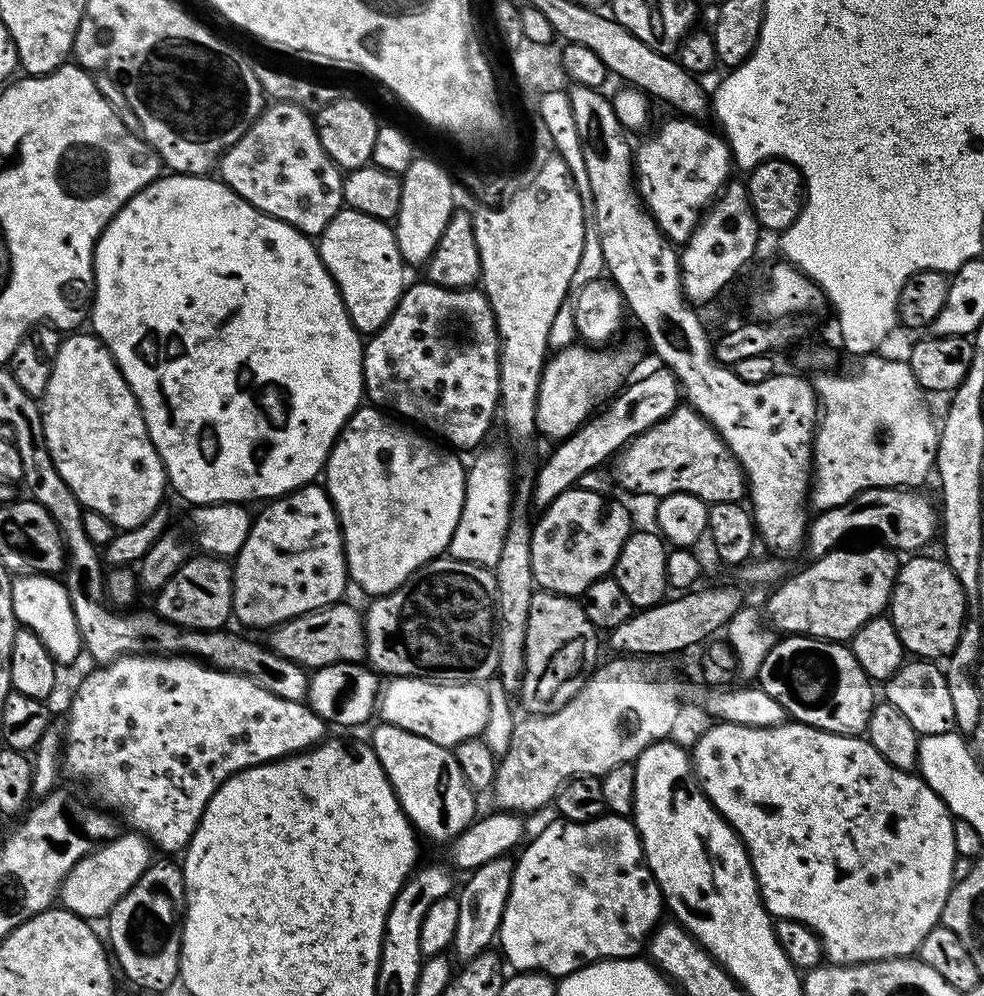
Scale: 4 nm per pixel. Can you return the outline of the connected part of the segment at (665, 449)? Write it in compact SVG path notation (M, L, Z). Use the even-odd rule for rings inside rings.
M697 412L692 415L692 422L678 420L680 414L674 414L674 418L668 416L668 422L662 418L650 426L650 430L628 441L615 461L625 493L641 492L662 497L685 492L694 494L694 498L702 498L709 506L716 503L741 503L745 499L745 469L741 468L732 449L707 419Z

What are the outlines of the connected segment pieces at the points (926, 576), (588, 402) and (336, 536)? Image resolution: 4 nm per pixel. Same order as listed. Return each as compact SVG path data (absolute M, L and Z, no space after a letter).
M916 554L899 565L896 584L892 588L890 619L905 653L916 658L947 657L955 648L966 621L966 605L962 586L943 559L934 560L928 554Z
M628 340L617 348L608 347L612 346L573 346L549 355L540 375L536 399L536 427L541 437L549 436L552 442L563 440L585 423L605 403L606 398L629 379L628 371L640 360L639 346Z
M319 483L306 484L287 496L273 499L265 508L268 509L260 517L253 519L245 544L234 556L232 616L252 628L271 630L296 616L337 603L343 597L340 595L344 587L349 587L350 577L344 557L344 534L336 517L336 507Z

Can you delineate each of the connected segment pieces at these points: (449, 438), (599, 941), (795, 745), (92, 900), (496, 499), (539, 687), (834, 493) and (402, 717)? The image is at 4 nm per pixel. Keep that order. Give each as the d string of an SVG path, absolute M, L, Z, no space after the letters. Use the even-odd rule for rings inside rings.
M431 282L423 283L405 287L387 322L367 337L364 391L375 407L397 417L405 416L400 418L413 420L408 421L413 425L421 424L416 425L421 429L429 428L424 429L429 433L437 432L432 434L445 445L456 450L479 449L485 443L484 435L492 428L492 419L495 416L497 419L500 406L500 331L496 329L492 307L483 291L475 287L443 288Z
M611 814L586 822L555 819L523 845L524 853L520 861L515 861L498 933L503 959L507 963L509 960L516 972L542 972L563 978L598 960L639 957L661 923L660 911L663 913L666 905L644 860L644 847L635 823L627 816Z
M716 722L711 725L713 728L708 728L696 740L696 745L691 745L690 759L692 761L692 771L695 779L698 781L700 788L704 791L704 797L714 805L719 812L727 820L728 825L737 832L739 836L748 836L748 838L758 838L756 842L756 856L760 856L760 872L756 876L757 883L760 886L770 886L770 882L776 882L776 900L770 900L769 913L776 918L790 918L802 922L811 928L816 933L816 937L820 939L820 944L824 948L824 955L831 963L834 964L870 964L873 960L898 960L901 958L908 958L919 949L922 938L926 938L926 934L930 934L930 930L940 924L940 915L946 906L946 898L948 891L952 889L953 881L951 878L951 871L954 868L954 862L958 857L958 850L956 850L956 832L952 829L954 825L954 817L949 812L948 807L942 802L942 798L938 798L938 794L934 794L934 790L930 790L930 786L925 780L920 779L919 775L912 772L903 772L895 768L890 762L886 762L886 758L882 758L882 754L878 754L878 750L874 750L872 743L859 736L843 736L842 734L834 734L827 732L821 728L815 728L809 724L802 724L799 722L785 722L778 726L770 726L769 728L759 728L758 726L742 726L741 724L725 724L723 722Z
M128 830L125 836L112 840L109 844L101 843L99 847L82 857L66 874L66 878L60 887L58 900L63 907L67 908L75 916L82 916L89 922L96 922L96 919L107 917L109 910L142 878L142 874L153 863L154 848L149 841L145 840L139 832Z
M487 448L479 453L481 456L473 464L467 465L462 515L458 518L458 526L454 526L454 534L446 552L453 560L495 569L502 555L503 540L511 518L514 473L512 474L512 460L506 449Z
M536 590L532 594L530 624L525 630L524 678L522 695L529 709L540 710L556 696L556 691L580 671L591 673L597 667L596 636L598 630L584 613L583 603L570 596Z
M869 354L857 364L859 366L852 374L842 376L839 372L822 372L812 382L820 413L813 437L810 500L819 511L840 508L870 488L921 487L935 467L939 427L922 402L924 390L916 379L915 369L907 361L882 358L880 354Z
M397 676L389 679L387 683L383 685L380 699L378 701L378 716L385 724L393 724L398 726L402 730L410 730L414 734L418 734L422 738L430 738L430 742L438 742L438 746L443 748L455 749L458 742L466 742L470 738L480 736L484 731L488 717L490 717L490 702L488 701L488 689L484 684L450 684L447 682L441 682L439 680L429 680L423 676Z

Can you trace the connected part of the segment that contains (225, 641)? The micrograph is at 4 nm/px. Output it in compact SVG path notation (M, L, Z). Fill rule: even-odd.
M46 444L19 445L24 467L23 487L28 487L27 495L38 500L50 514L50 518L54 518L61 536L64 537L66 577L68 576L66 587L76 615L76 630L82 641L83 651L89 652L96 659L97 665L133 654L185 655L203 660L205 664L220 668L223 672L236 672L239 676L257 680L266 690L278 694L278 698L303 701L307 697L309 673L301 664L279 656L267 643L260 641L259 644L256 640L247 640L246 637L239 636L236 632L228 632L229 630L224 628L182 628L179 624L162 619L152 610L132 612L136 610L117 610L109 606L104 591L106 568L97 545L92 544L90 538L86 538L85 509L80 507L78 498L74 498L62 478L56 475L56 467Z

